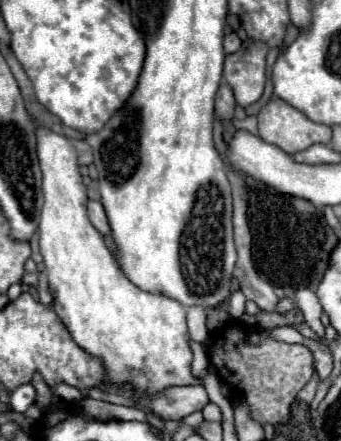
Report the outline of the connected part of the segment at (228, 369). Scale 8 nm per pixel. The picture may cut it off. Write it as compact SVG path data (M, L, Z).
M229 325L215 331L211 337L209 355L211 363L217 367L219 377L229 385L231 397L243 395L253 419L261 425L277 425L287 421L291 403L315 373L313 355L305 345L287 345L265 337L261 345L251 347L245 339L245 329L241 325Z

